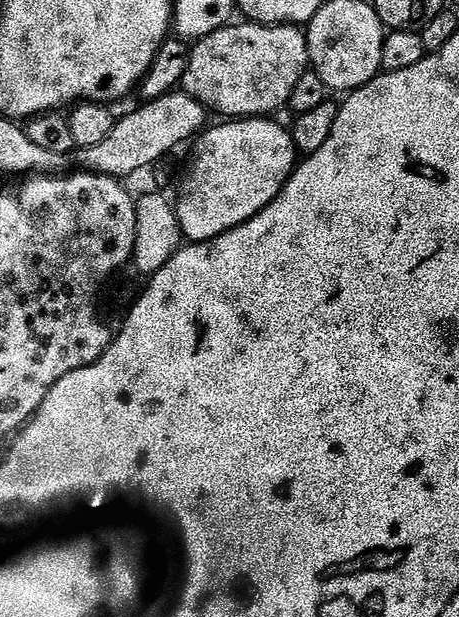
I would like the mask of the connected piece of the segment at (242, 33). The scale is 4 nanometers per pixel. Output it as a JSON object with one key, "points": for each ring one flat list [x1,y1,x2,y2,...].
{"points":[[225,25,190,47,188,67,181,83,182,93,193,96,193,100,206,106,208,111,223,114,219,116,227,120,274,115,274,110,282,106,284,109,290,103,297,80,308,73,311,57,307,51,307,35,297,26,235,25]]}

